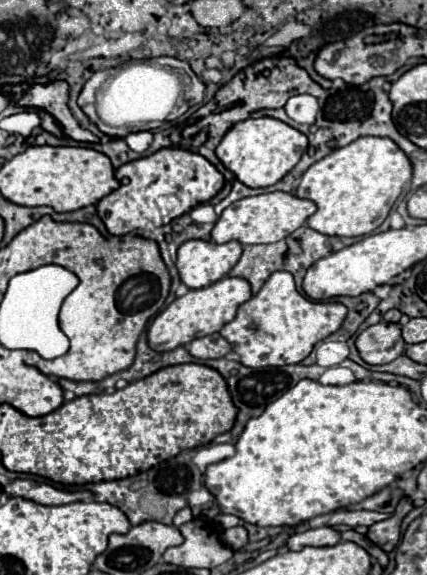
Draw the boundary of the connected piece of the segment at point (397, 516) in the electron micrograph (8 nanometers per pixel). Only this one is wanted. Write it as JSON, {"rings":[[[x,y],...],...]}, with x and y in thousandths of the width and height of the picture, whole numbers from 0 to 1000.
{"rings":[[[939,870],[930,890],[925,890],[916,901],[906,901],[906,904],[897,904],[897,908],[883,908],[883,911],[874,911],[874,915],[864,918],[859,936],[864,936],[874,946],[883,946],[892,957],[916,960],[916,957],[930,950],[930,943],[934,943],[934,911],[939,911],[944,897],[948,897],[958,887],[963,887],[963,873],[958,873],[958,870]]]}

